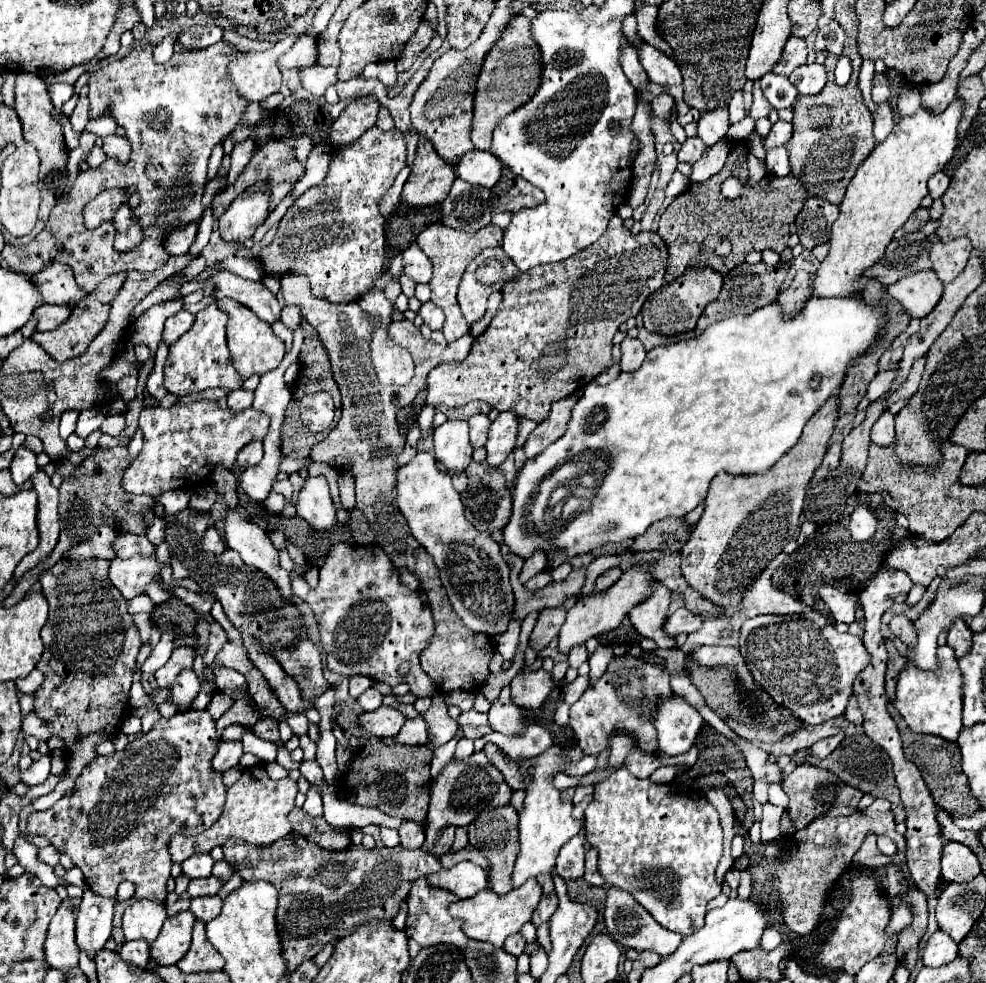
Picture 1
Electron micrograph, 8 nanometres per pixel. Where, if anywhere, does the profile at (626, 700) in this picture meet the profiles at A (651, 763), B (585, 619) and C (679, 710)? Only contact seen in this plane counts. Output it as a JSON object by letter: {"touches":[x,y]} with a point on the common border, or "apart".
{"A":{"touches":[646,752]},"B":"apart","C":{"touches":[653,727]}}

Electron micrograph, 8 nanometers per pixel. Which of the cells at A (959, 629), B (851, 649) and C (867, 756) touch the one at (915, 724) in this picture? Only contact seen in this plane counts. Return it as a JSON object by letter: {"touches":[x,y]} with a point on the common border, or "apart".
{"A":{"touches":[953,651]},"B":"apart","C":"apart"}

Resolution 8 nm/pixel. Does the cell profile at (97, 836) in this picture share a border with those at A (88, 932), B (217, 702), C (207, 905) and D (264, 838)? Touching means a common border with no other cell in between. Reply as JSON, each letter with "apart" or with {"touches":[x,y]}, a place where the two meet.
{"A":{"touches":[100,895]},"B":{"touches":[210,714]},"C":"apart","D":{"touches":[196,833]}}

